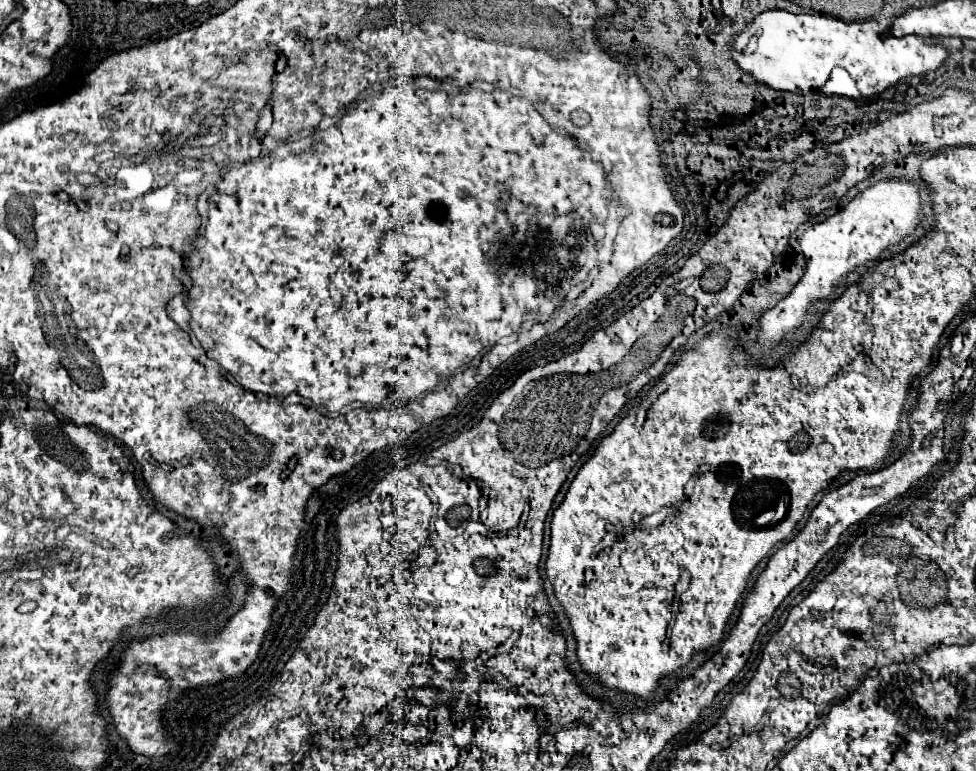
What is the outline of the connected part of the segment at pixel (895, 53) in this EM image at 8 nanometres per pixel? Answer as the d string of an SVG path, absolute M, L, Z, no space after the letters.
M764 11L738 35L738 39L732 41L732 57L742 67L742 71L754 75L760 83L766 83L768 87L778 91L798 91L798 93L822 91L834 67L850 69L850 73L854 75L856 73L854 67L862 63L860 75L866 75L866 91L878 91L878 89L882 91L904 77L936 71L948 59L948 49L942 43L926 43L922 37L916 35L906 35L898 39L894 35L886 35L888 29L890 27L880 27L876 21L846 23L828 15L794 15L788 11Z

